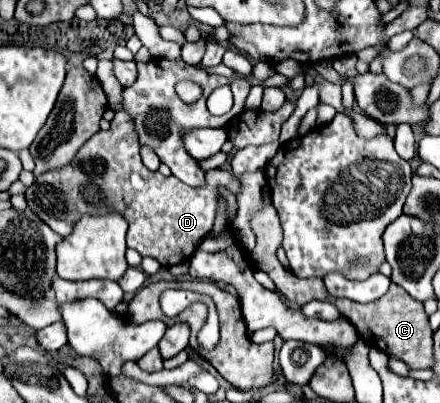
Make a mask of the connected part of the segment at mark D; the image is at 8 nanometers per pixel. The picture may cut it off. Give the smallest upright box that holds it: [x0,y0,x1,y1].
[25,61,241,267]

